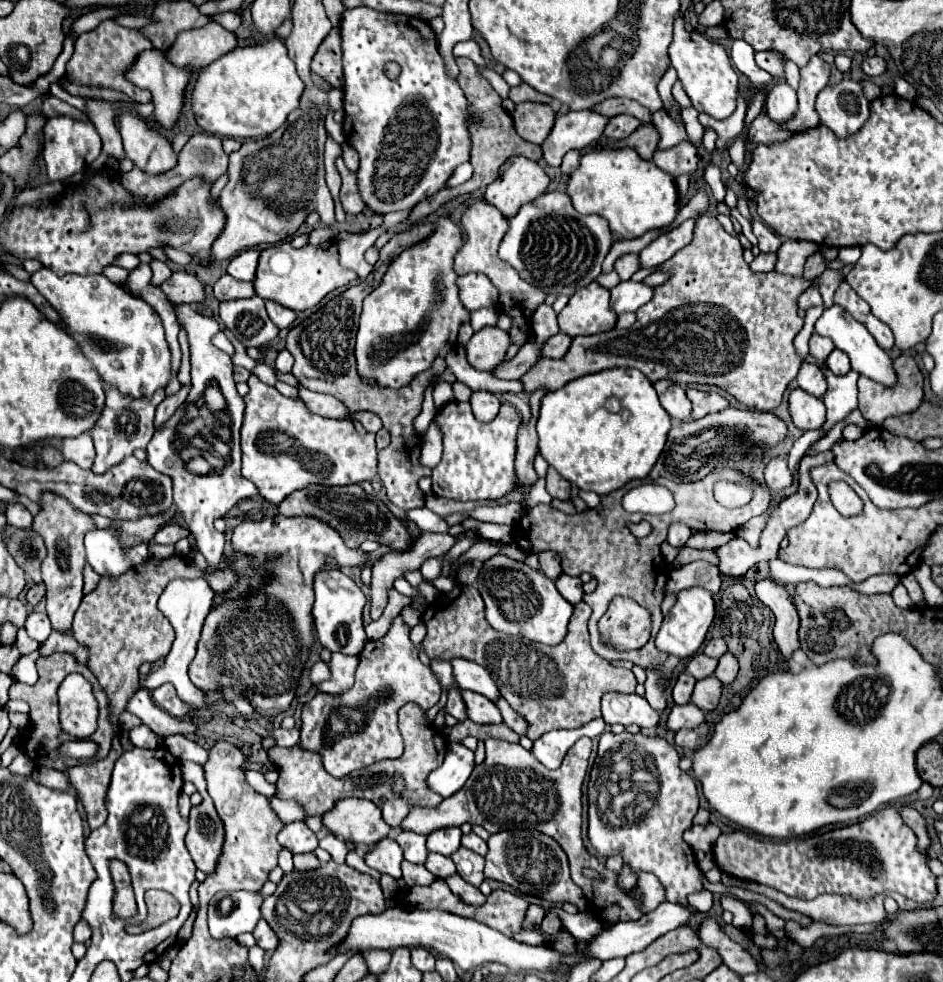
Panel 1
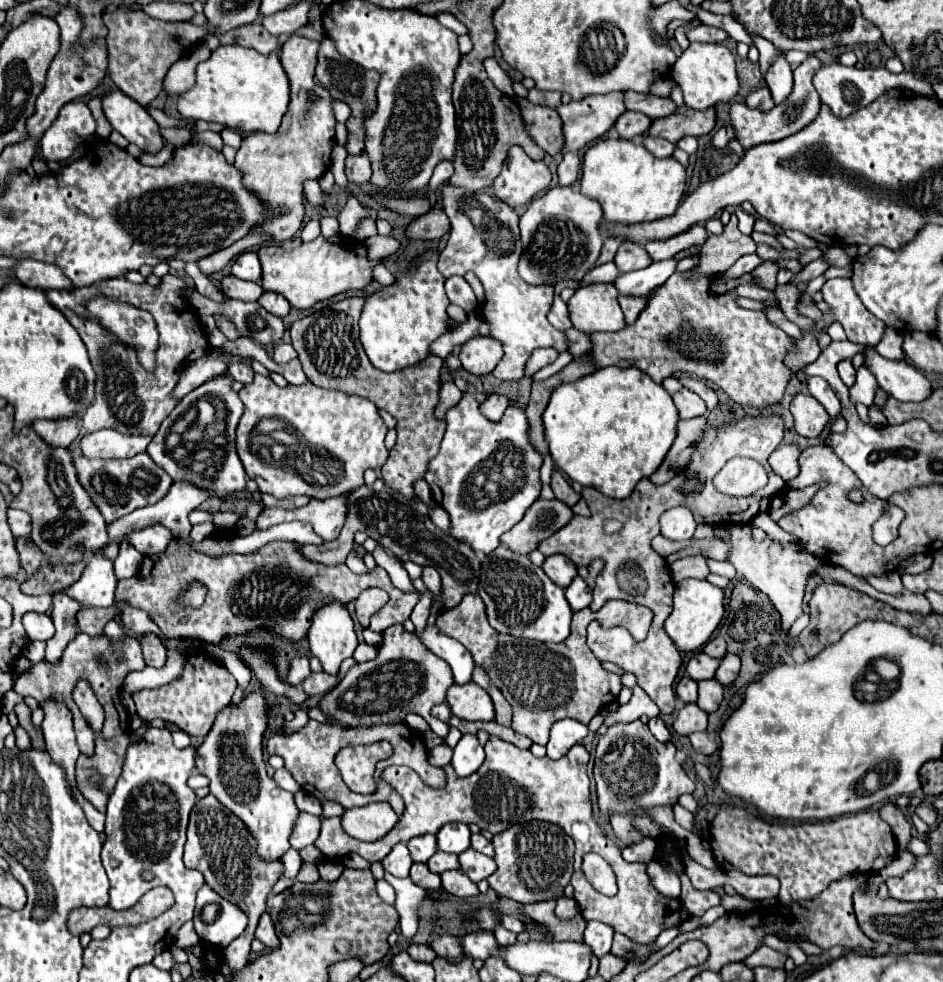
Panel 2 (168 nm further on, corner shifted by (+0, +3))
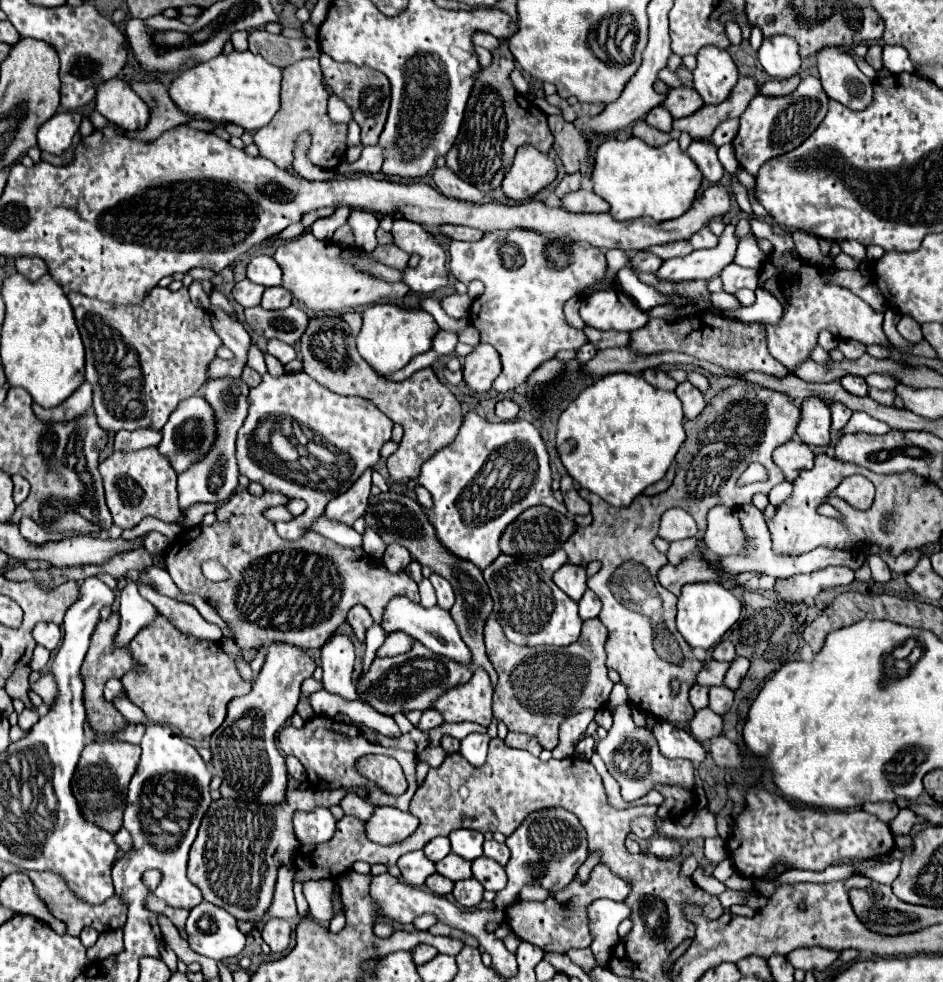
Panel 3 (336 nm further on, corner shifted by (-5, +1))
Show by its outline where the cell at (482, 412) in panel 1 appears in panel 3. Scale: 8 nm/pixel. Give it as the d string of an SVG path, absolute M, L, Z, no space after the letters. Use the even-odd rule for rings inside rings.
M500 400L496 404L496 414L502 420L514 420L518 416L518 404L514 404L512 400Z

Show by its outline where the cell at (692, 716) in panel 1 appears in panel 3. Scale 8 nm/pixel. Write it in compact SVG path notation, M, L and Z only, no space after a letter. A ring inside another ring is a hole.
M702 708L692 718L690 730L692 730L692 736L700 742L710 740L714 736L720 736L722 734L722 716L718 716L710 708Z

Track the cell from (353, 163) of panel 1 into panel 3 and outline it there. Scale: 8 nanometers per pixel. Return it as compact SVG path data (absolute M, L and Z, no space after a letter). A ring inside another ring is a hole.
M326 54L320 56L320 66L322 66L322 72L324 72L326 84L332 88L332 92L352 108L354 120L362 128L362 144L364 146L376 144L378 136L380 136L380 132L386 124L386 118L388 118L388 106L390 106L390 82L388 82L388 78L382 72L372 70L368 66L334 62Z

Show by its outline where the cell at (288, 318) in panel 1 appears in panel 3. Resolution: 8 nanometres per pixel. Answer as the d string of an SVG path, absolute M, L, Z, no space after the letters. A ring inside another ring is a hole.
M284 286L268 288L262 296L262 308L266 310L280 310L292 304L292 294Z

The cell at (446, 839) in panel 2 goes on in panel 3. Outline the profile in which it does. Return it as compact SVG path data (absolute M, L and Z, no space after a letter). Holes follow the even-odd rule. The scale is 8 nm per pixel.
M454 830L448 838L452 842L452 852L462 856L464 860L476 860L482 856L482 842L484 842L482 832Z

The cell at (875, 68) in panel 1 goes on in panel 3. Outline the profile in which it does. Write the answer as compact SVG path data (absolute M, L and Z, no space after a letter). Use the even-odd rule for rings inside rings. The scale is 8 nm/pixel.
M872 44L872 46L868 48L866 62L868 62L872 68L882 70L882 46L880 46L880 44Z

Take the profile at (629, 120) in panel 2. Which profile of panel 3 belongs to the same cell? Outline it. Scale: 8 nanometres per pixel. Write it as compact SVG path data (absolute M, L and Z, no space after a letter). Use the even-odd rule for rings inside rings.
M656 106L646 114L646 122L662 132L670 132L672 130L672 114L664 108L664 106Z

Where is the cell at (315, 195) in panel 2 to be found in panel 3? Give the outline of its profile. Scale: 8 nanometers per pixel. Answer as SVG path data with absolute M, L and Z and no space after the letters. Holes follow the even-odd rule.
M302 132L298 138L296 138L296 148L294 148L294 160L292 160L292 170L310 180L332 180L336 176L334 170L324 170L320 166L314 166L310 160L308 160L308 132Z

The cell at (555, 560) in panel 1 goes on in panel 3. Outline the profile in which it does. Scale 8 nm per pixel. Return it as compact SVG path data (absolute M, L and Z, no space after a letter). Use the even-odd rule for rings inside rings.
M566 564L562 566L556 574L554 574L556 584L560 584L560 588L564 588L564 592L568 592L568 596L572 596L572 600L580 600L582 594L586 592L586 568L576 566L576 564Z

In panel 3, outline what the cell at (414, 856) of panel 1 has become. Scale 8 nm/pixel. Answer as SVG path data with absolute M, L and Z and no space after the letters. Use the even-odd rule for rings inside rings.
M434 838L424 846L424 854L428 856L428 860L432 862L440 862L442 858L446 858L450 854L450 840L448 838Z

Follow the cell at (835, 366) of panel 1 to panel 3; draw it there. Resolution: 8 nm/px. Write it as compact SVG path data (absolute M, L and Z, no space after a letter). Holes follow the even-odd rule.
M844 376L842 380L842 386L854 394L854 396L866 396L868 394L868 386L866 386L866 380L860 378L860 376Z

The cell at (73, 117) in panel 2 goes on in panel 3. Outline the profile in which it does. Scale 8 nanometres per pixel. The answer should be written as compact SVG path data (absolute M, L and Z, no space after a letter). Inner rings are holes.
M58 112L58 114L54 114L50 120L40 124L38 146L46 152L62 154L70 146L80 122L82 122L80 112Z

